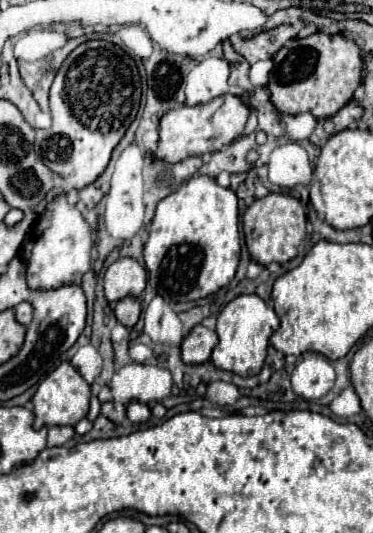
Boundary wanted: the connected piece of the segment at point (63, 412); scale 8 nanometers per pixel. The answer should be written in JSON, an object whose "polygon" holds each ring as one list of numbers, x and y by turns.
{"polygon":[[63,361,53,373,49,373,37,387,33,395,33,413,35,413,35,429,41,427,53,427,53,425,75,425,79,419,83,419,89,411,89,383,79,375,79,371,69,363]]}

